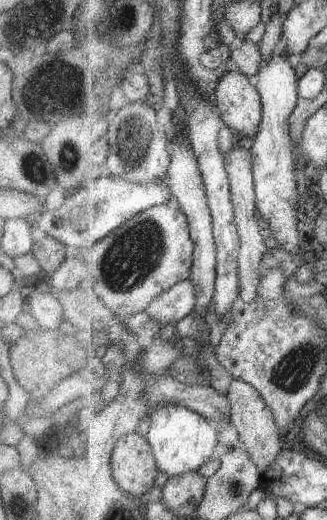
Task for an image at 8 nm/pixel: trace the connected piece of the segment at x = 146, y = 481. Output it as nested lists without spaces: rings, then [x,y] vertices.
[[[136,432],[119,438],[111,458],[113,475],[122,490],[140,498],[152,492],[158,474],[153,446]]]

